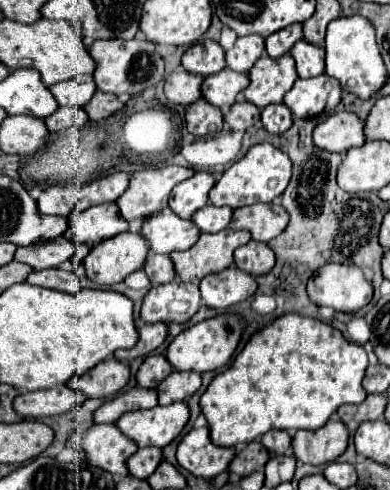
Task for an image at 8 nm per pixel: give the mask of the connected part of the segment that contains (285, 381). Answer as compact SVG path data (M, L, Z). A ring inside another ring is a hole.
M297 313L277 317L269 327L255 333L233 363L213 377L201 395L201 411L211 429L211 441L219 447L247 445L271 429L319 429L345 403L361 403L367 393L361 387L367 369L367 351L349 343L341 331Z

